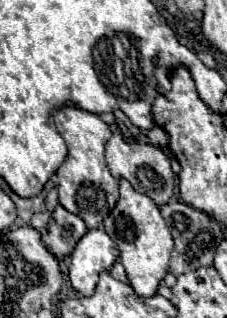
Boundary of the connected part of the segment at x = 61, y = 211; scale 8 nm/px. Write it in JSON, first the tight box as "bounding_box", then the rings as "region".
{"bounding_box":[42,206,88,260],"region":[[[56,206],[50,224],[42,230],[42,244],[58,260],[72,254],[78,240],[88,232],[82,218],[66,212],[66,208]]]}

